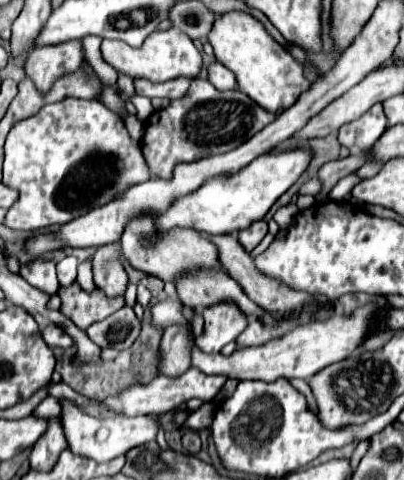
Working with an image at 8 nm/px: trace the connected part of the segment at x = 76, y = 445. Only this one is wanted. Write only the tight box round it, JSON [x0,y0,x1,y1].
[59,398,161,462]

